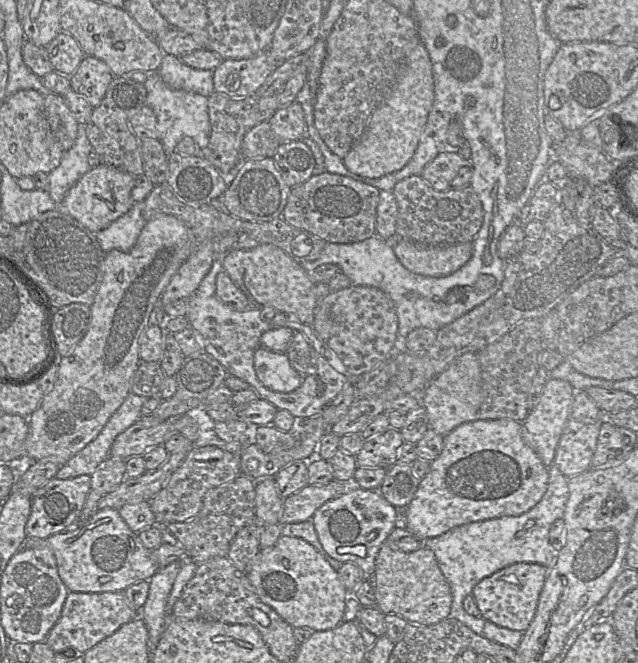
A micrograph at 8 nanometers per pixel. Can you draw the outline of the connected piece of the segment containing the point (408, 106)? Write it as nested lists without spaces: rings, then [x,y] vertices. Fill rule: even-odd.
[[[419,40],[399,67],[385,100],[374,110],[357,144],[342,159],[352,173],[381,178],[404,168],[413,157],[434,102],[434,78],[429,53]]]

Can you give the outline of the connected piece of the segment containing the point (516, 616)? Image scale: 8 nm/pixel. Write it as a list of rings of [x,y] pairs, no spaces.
[[[520,562],[482,579],[472,591],[481,617],[500,627],[524,632],[535,616],[548,571],[541,564]]]

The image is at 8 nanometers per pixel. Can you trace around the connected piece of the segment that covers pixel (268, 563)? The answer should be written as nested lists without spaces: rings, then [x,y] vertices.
[[[281,535],[273,546],[260,549],[246,576],[259,599],[273,608],[293,628],[324,631],[343,621],[345,601],[350,593],[340,581],[338,572],[309,542],[301,538]]]

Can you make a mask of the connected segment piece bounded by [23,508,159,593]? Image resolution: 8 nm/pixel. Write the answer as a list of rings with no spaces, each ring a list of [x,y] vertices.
[[[118,510],[96,511],[84,524],[54,534],[46,539],[26,538],[24,548],[49,548],[56,558],[59,577],[69,592],[124,592],[139,581],[148,581],[158,570],[152,551],[146,549],[121,518]]]

